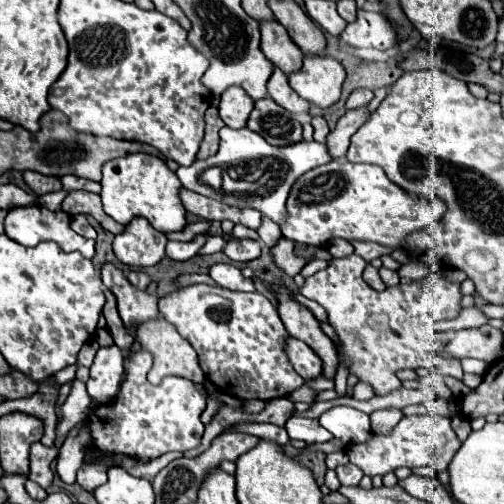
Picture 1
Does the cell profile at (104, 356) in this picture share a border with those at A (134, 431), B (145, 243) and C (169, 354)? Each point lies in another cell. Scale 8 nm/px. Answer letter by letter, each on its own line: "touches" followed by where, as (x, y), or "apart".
A: touches (120, 383)
B: apart
C: apart

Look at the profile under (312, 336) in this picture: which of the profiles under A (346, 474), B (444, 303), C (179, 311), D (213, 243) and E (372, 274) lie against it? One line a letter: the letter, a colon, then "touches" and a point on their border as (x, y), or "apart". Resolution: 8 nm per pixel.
A: apart
B: touches (337, 352)
C: touches (282, 322)
D: apart
E: apart

